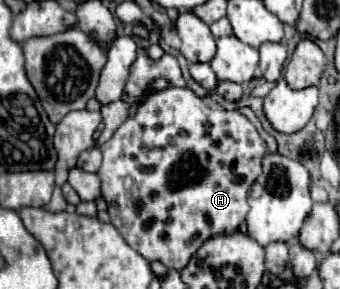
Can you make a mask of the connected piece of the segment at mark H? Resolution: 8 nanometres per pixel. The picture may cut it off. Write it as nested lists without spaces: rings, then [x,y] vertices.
[[[174,86],[150,94],[140,102],[136,114],[100,150],[104,160],[96,174],[102,180],[102,196],[108,204],[110,222],[120,230],[128,246],[148,262],[158,260],[174,270],[182,270],[210,236],[238,230],[248,214],[248,190],[260,176],[260,158],[268,152],[266,142],[238,110],[228,112],[222,106],[210,106],[192,90]]]

